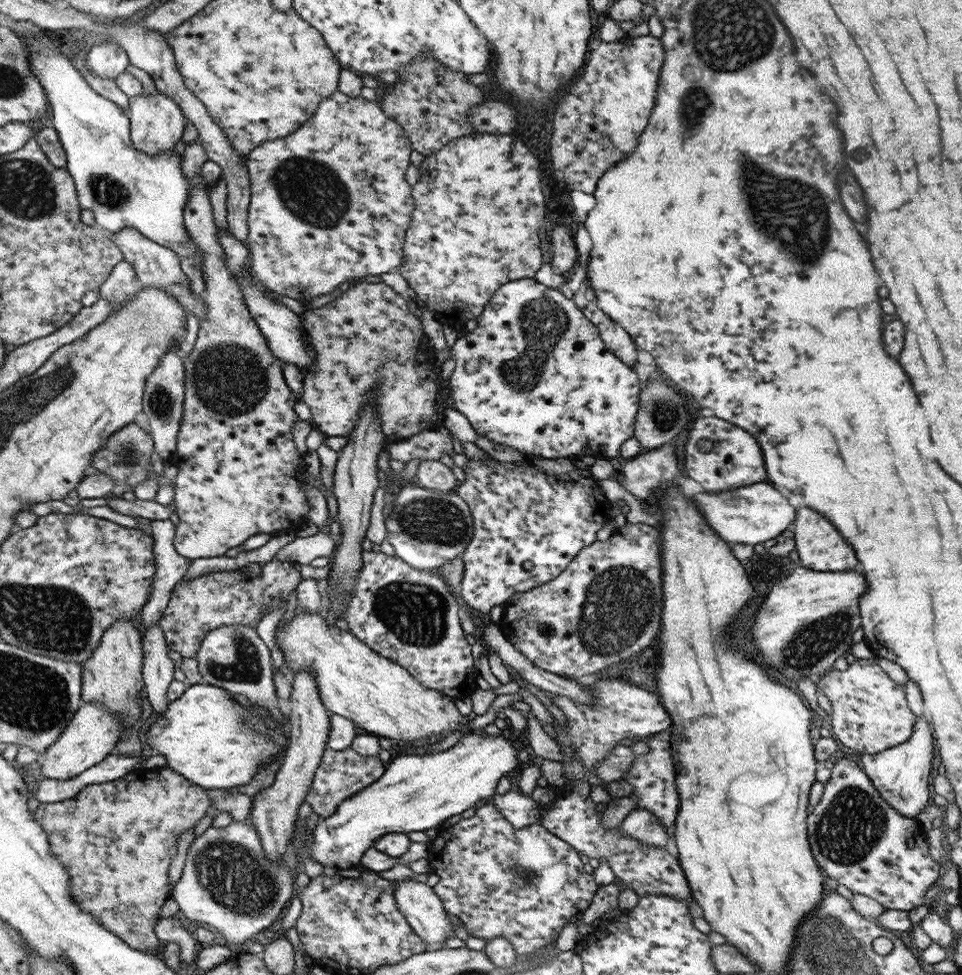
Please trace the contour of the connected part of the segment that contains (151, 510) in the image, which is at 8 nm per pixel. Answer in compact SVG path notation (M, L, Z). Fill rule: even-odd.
M122 496L107 497L107 505L110 510L115 510L118 514L127 514L128 516L141 516L148 520L166 520L174 512L175 508L172 505L166 506L149 500L148 497L139 496L134 501L128 501Z

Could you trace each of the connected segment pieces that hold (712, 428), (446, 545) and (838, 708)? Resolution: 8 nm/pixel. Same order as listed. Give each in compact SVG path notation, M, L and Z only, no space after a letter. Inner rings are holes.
M698 417L690 430L685 448L685 466L690 478L699 482L705 491L717 493L767 480L762 448L758 440L734 423L716 417ZM700 440L712 440L710 452L701 452Z
M399 486L391 497L394 509L385 517L388 542L406 564L415 569L438 568L464 552L474 532L470 507L454 492L418 486Z
M873 658L856 660L848 669L832 668L816 684L832 705L832 734L846 748L876 754L906 742L915 730L917 717L906 701L904 685L896 684Z

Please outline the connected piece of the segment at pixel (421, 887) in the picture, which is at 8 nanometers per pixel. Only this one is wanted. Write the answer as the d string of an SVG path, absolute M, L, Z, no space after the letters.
M414 878L396 881L394 899L406 922L430 949L441 948L446 938L455 936L442 899L426 883Z

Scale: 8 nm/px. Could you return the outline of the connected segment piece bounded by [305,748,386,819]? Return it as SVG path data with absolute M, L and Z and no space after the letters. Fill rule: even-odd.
M328 748L322 758L321 765L317 768L309 794L306 794L305 802L311 806L314 814L318 814L320 819L328 819L336 812L340 802L344 802L346 798L352 798L354 794L358 794L360 790L364 790L364 788L376 782L384 775L385 770L386 766L378 755L362 756L352 748L346 750Z

